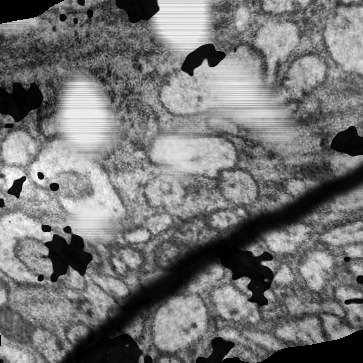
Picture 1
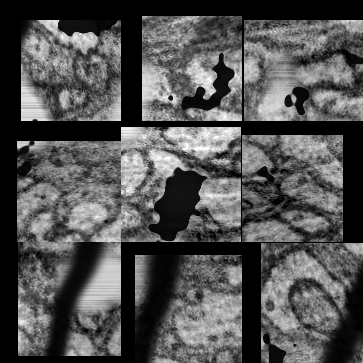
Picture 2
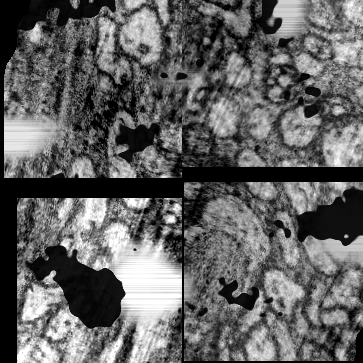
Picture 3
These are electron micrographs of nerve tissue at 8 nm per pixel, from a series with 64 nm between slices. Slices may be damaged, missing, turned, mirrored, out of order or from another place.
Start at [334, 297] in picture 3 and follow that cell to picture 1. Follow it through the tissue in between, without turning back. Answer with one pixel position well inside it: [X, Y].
[306, 331]

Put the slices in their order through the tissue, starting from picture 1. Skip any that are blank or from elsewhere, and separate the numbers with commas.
1, 2, 3

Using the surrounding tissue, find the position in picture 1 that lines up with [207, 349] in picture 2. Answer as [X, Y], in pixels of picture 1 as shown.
[199, 113]

